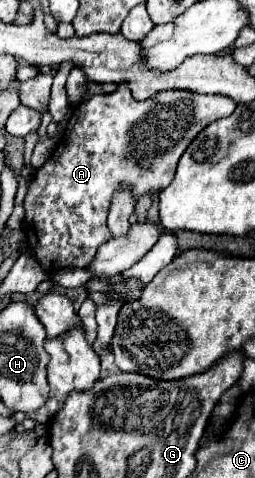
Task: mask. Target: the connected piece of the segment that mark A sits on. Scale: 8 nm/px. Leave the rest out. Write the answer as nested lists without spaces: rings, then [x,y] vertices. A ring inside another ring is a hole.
[[[117,83],[117,89],[113,93],[93,95],[87,101],[79,103],[69,121],[65,137],[55,145],[51,157],[35,171],[29,193],[25,197],[23,233],[31,253],[45,269],[45,273],[53,275],[51,271],[57,269],[87,267],[97,249],[111,239],[107,213],[113,195],[121,189],[121,183],[129,185],[135,201],[139,201],[147,193],[155,193],[161,187],[167,187],[175,175],[177,161],[181,159],[189,143],[199,135],[199,131],[203,131],[209,123],[231,115],[235,107],[235,101],[225,95],[197,95],[177,89],[153,95],[153,99],[137,101],[133,99],[127,83]]]

